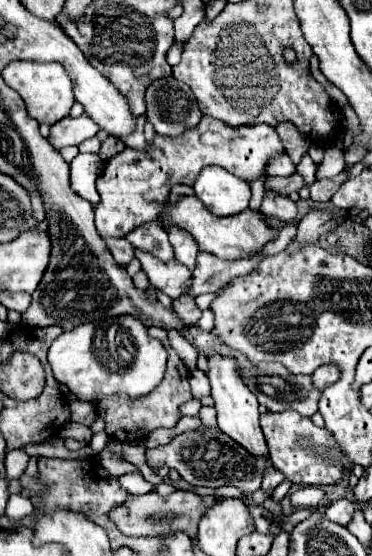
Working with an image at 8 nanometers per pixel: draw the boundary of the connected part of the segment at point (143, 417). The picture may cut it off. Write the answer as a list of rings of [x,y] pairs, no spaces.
[[[148,327],[148,335],[152,335],[154,339],[160,339],[160,343],[164,343],[164,347],[168,351],[168,365],[166,365],[166,375],[164,375],[162,383],[158,387],[154,387],[154,391],[150,391],[144,397],[138,397],[135,401],[130,401],[124,394],[118,394],[106,397],[96,405],[98,415],[102,415],[106,421],[106,433],[112,439],[122,441],[122,443],[136,443],[158,427],[176,427],[178,419],[182,417],[180,405],[184,405],[186,401],[192,399],[190,385],[188,385],[188,369],[182,363],[182,359],[178,357],[178,353],[170,347],[166,331],[160,327]]]

